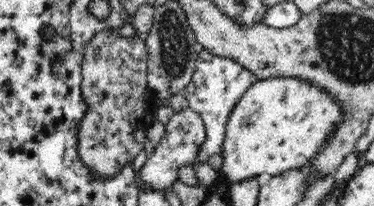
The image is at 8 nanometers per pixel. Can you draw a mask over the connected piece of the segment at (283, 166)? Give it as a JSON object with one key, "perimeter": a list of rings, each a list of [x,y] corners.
{"perimeter":[[[292,77],[257,80],[244,91],[230,114],[220,152],[222,164],[218,170],[219,178],[234,184],[257,178],[262,174],[275,177],[289,170],[304,169],[308,160],[320,150],[320,146],[328,140],[328,136],[332,134],[342,118],[340,105],[326,94],[324,89],[316,85],[310,86],[310,83]]]}

